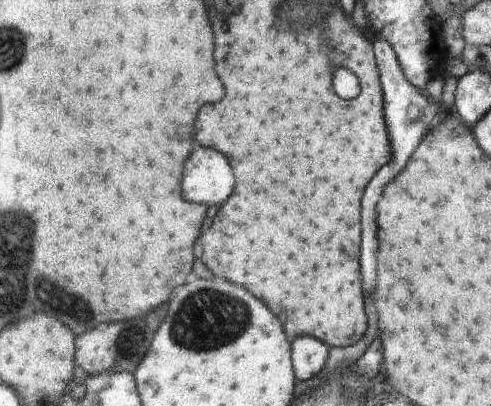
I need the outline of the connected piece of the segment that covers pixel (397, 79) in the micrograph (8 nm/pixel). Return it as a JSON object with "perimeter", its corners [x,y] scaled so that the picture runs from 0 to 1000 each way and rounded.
{"perimeter":[[[768,91],[758,106],[776,175],[778,224],[784,234],[786,308],[794,328],[796,360],[804,365],[800,369],[804,389],[796,389],[796,399],[788,409],[780,409],[780,419],[772,419],[772,438],[764,438],[764,448],[756,448],[756,458],[747,458],[747,488],[739,488],[739,690],[743,690],[739,709],[747,719],[756,719],[760,700],[764,700],[764,631],[768,631],[768,552],[764,552],[768,522],[764,522],[764,507],[776,493],[780,463],[825,414],[825,404],[833,399],[833,389],[845,374],[853,350],[872,330],[878,300],[890,286],[894,264],[894,254],[882,256],[878,251],[874,256],[870,241],[825,195],[804,128],[788,99]]]}

